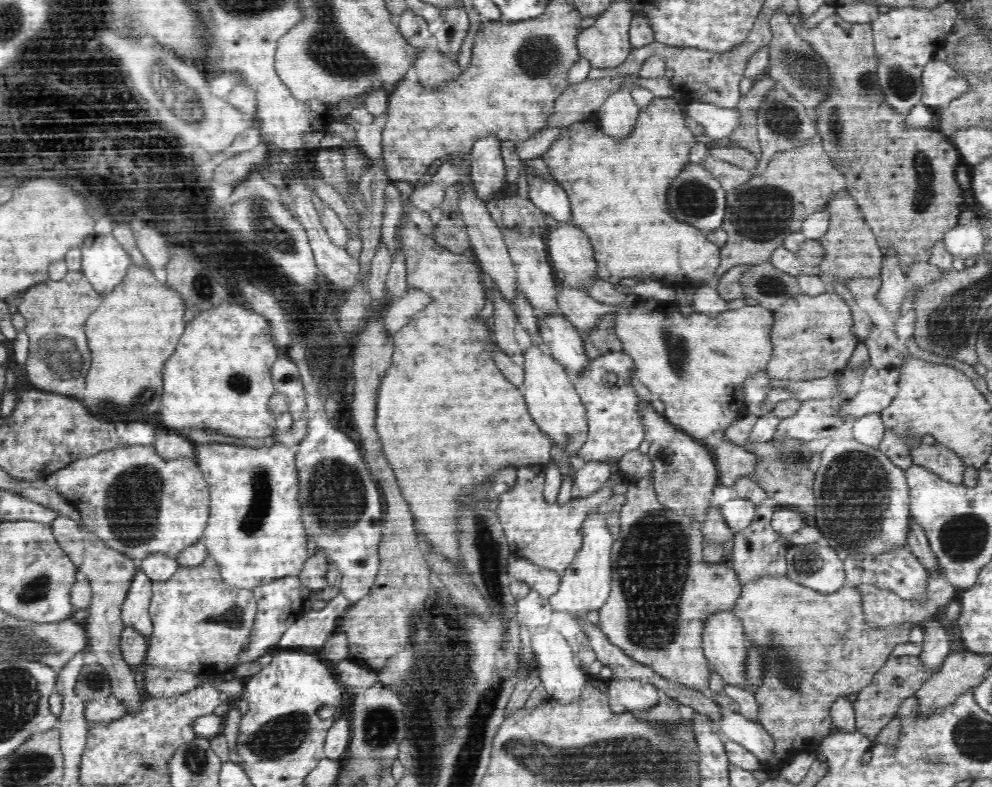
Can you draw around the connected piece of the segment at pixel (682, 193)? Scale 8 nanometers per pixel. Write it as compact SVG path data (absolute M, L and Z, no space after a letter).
M690 162L684 166L679 175L675 176L675 179L667 193L667 205L671 215L708 234L721 228L726 208L726 191L722 189L717 178L700 163Z

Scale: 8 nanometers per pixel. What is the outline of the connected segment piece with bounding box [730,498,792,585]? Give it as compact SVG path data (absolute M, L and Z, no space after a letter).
M766 499L756 505L756 516L752 524L744 530L734 534L734 546L730 562L738 575L740 585L769 574L771 577L784 577L787 574L787 560L785 559L788 549L791 547L792 535L782 536L772 529L771 523L778 505L773 499Z

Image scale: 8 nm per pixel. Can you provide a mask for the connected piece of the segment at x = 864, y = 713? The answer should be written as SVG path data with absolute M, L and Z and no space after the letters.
M904 655L899 658L891 656L885 666L872 677L871 683L857 692L857 698L853 702L855 727L871 742L871 748L866 750L861 758L862 764L870 762L872 749L876 747L878 732L897 716L902 701L911 694L916 694L922 684L938 671L939 668L927 668L918 656Z

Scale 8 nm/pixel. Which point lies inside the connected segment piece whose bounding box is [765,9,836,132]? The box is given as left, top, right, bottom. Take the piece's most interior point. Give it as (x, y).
(793, 63)

